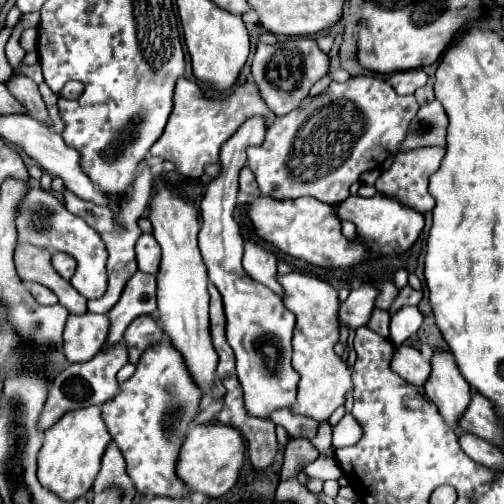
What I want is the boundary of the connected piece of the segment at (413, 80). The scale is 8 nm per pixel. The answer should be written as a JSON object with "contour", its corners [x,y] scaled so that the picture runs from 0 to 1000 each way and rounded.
{"contour":[[[806,139],[806,143],[782,143],[774,147],[770,163],[790,187],[821,187],[833,171],[841,171],[849,159],[841,139]]]}

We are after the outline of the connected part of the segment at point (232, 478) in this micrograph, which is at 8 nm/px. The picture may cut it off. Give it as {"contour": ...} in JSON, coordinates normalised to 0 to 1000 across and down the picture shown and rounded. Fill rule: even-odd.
{"contour":[[[405,841],[405,845],[385,845],[357,893],[357,913],[353,913],[353,944],[369,956],[369,964],[381,976],[409,980],[417,988],[433,988],[448,980],[476,944],[476,933],[484,925],[488,909],[488,885],[480,861],[444,841]]]}

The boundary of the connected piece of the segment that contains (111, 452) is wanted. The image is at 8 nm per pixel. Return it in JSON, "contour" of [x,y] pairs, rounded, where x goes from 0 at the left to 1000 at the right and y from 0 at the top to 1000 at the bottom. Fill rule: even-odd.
{"contour":[[[226,873],[214,881],[214,889],[202,905],[202,929],[187,956],[187,976],[202,976],[206,968],[230,968],[242,980],[242,988],[250,988],[250,992],[262,992],[270,980],[266,960],[262,960],[258,944],[250,940],[246,905],[230,889]]]}

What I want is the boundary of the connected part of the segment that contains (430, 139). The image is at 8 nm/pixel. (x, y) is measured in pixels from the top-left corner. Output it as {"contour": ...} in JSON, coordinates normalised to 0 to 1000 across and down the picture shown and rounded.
{"contour":[[[869,198],[841,206],[813,242],[810,270],[802,274],[798,298],[821,298],[841,290],[877,290],[885,294],[885,254],[889,230]]]}

